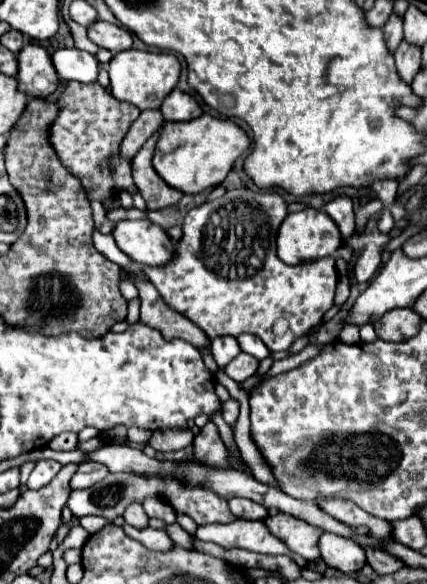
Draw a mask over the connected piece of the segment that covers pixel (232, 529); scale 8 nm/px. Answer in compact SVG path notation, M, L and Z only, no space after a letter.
M236 520L232 524L210 524L210 526L198 526L196 538L204 542L214 542L222 548L246 548L252 552L264 552L264 554L288 554L301 568L308 565L300 555L288 550L278 538L274 538L262 520L256 522L244 522Z

